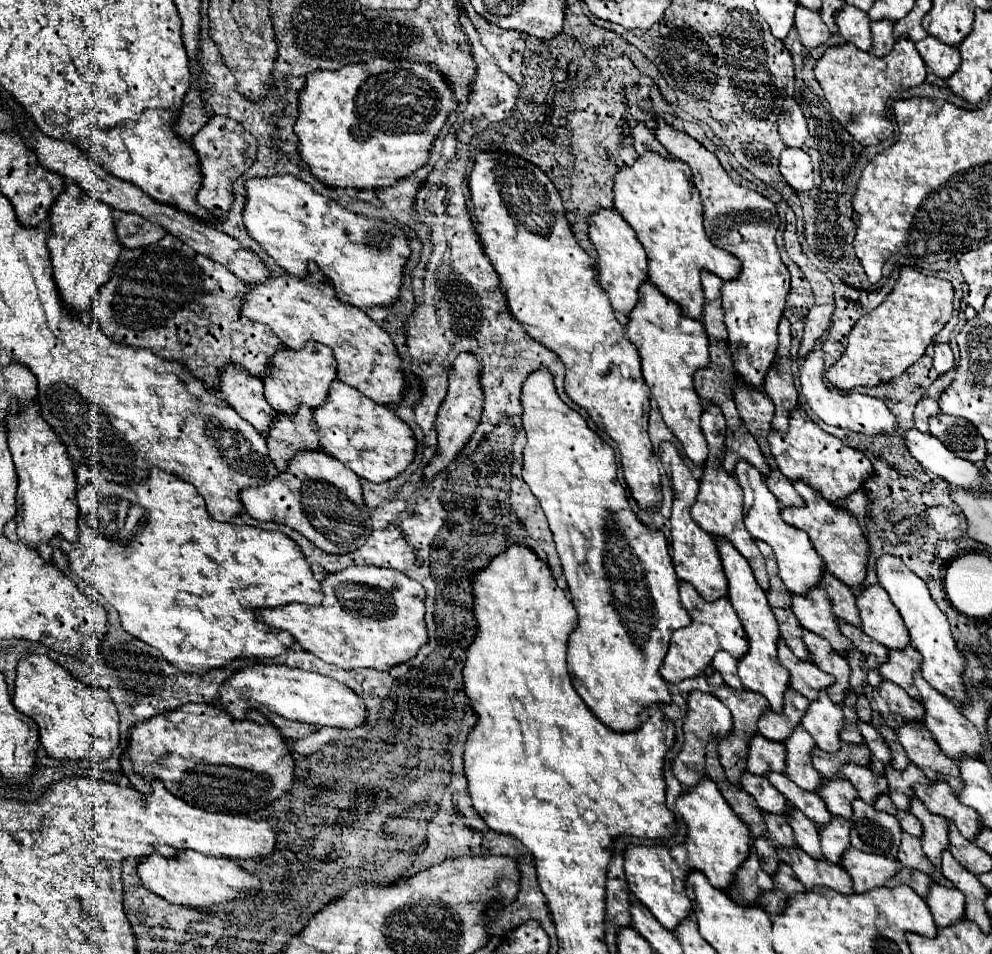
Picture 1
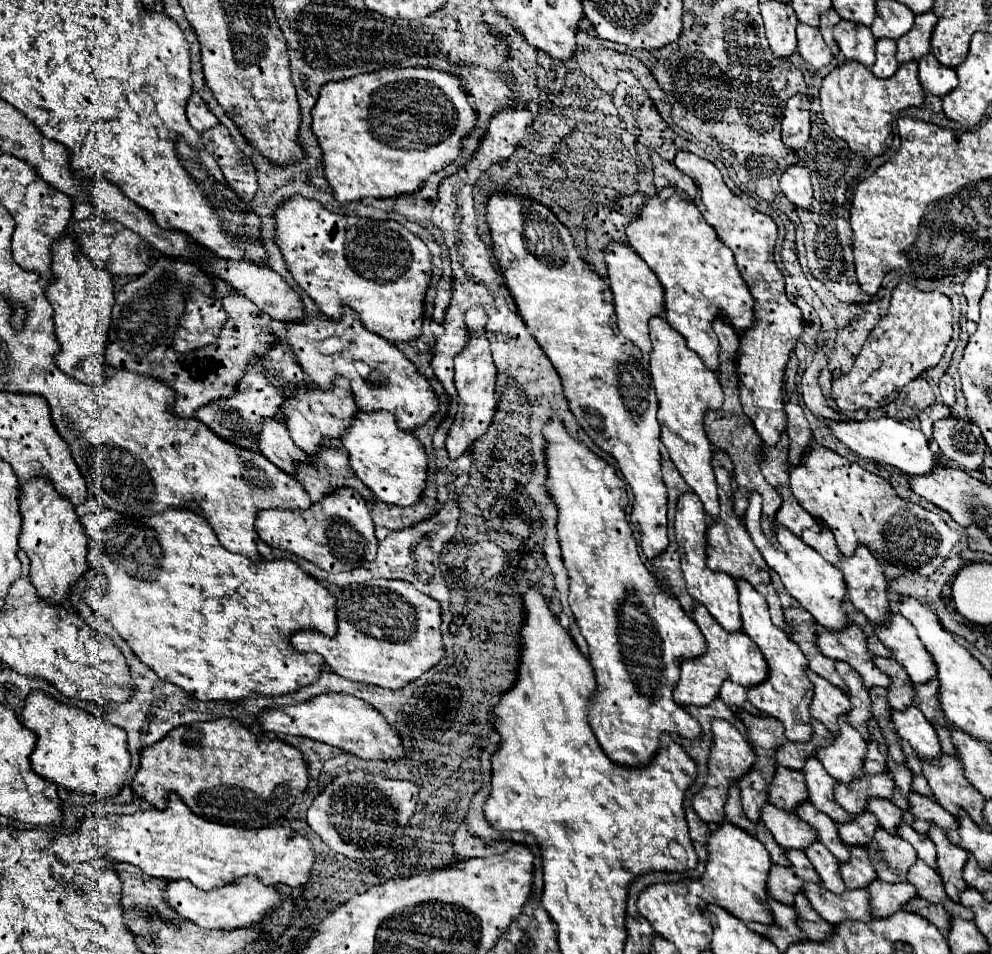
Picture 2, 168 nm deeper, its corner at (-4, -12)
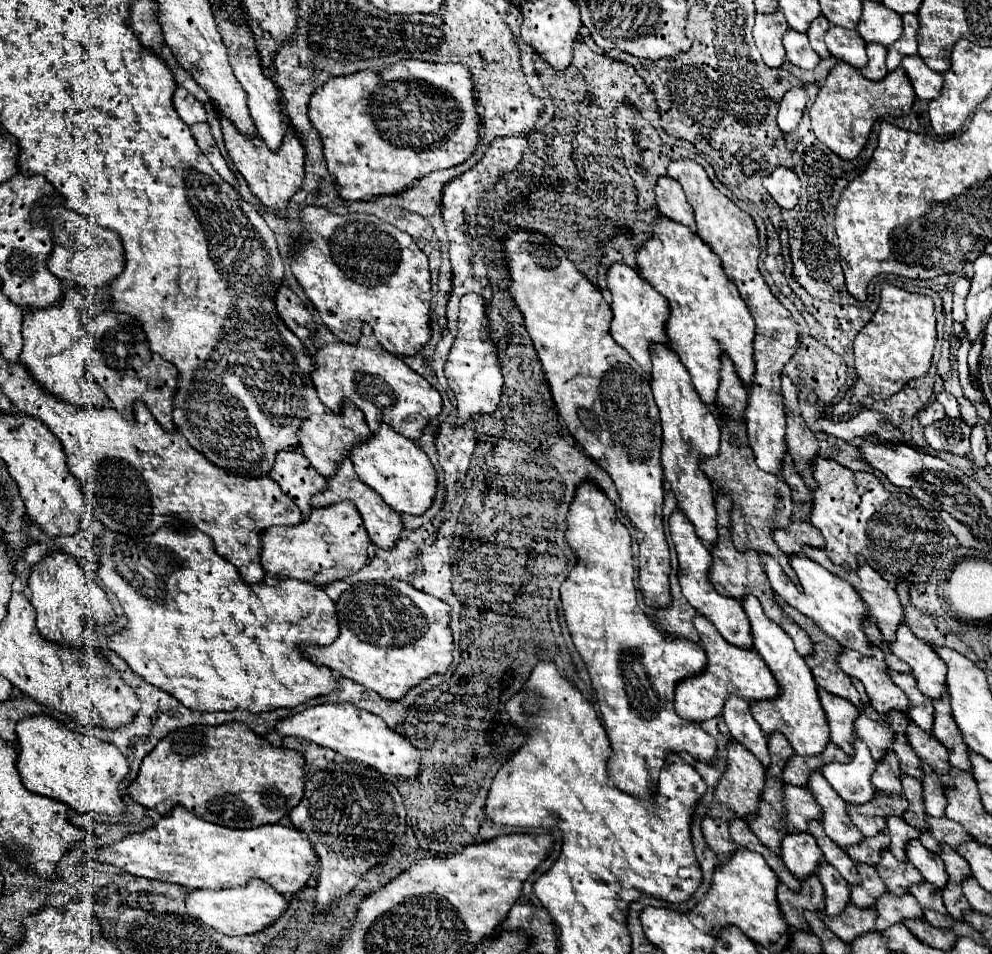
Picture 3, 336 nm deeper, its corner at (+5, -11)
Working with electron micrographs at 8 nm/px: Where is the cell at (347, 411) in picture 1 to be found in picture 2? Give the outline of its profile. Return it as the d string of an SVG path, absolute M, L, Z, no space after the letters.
M360 411L342 437L342 443L350 453L350 467L354 469L356 477L378 497L378 501L400 507L416 505L426 489L428 455L412 433L398 429L388 411L376 411L370 415Z

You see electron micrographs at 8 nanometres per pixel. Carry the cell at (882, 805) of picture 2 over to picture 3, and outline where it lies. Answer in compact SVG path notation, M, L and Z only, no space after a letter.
M887 816L885 822L887 822L887 832L891 836L889 850L899 860L905 860L905 844L911 838L919 838L919 830L913 828L913 826L909 826L909 824L905 824L905 820L899 818L899 816Z

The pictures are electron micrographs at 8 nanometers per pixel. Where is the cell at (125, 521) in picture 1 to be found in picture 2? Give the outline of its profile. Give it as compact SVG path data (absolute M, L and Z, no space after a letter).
M104 509L100 513L90 513L86 517L80 519L86 537L88 537L88 559L92 569L96 571L96 565L102 567L104 577L106 577L106 591L96 591L96 587L88 589L84 593L84 599L90 603L90 607L94 609L94 613L100 619L106 619L112 623L112 627L118 631L118 635L130 645L130 649L134 651L134 655L148 665L158 677L162 677L164 681L178 685L180 689L184 689L186 693L190 693L192 697L196 697L198 701L244 701L248 699L252 693L258 695L266 695L266 697L276 697L276 695L288 695L288 693L296 693L298 689L318 681L318 673L322 673L324 661L320 655L304 655L300 651L296 651L290 645L290 637L302 629L314 629L320 631L322 635L332 637L338 631L338 621L336 621L336 599L328 593L328 589L324 585L320 585L316 579L312 579L306 571L302 571L296 563L286 561L286 559L276 559L276 561L250 561L248 557L236 555L226 551L220 541L216 539L212 527L208 525L206 519L202 519L200 515L196 515L190 509L168 509L164 513L158 513L154 517L150 517L150 525L148 527L134 527L134 521L130 521L128 517L112 511L112 509Z

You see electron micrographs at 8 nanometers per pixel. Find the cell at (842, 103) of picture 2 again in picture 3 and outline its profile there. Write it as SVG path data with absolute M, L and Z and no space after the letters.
M837 62L809 110L811 126L815 136L823 144L827 144L835 154L839 154L843 160L855 160L859 152L865 148L875 120L887 114L893 116L909 114L913 100L915 100L913 86L909 84L909 78L905 76L905 72L901 72L901 68L889 72L879 82L871 82L865 80L861 72L855 70L853 66Z

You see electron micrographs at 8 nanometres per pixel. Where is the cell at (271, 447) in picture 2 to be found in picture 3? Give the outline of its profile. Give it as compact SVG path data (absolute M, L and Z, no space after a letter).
M279 450L269 476L299 506L303 518L307 518L311 512L311 496L325 488L325 478L305 460L299 450Z

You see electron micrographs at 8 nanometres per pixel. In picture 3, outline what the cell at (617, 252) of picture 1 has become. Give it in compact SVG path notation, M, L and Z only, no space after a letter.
M611 264L607 270L607 288L613 296L611 310L613 310L613 322L611 322L611 336L617 344L621 344L637 362L639 366L649 374L651 372L651 360L649 360L649 344L651 342L667 342L665 334L665 322L669 318L669 304L667 300L651 288L649 282L645 282L639 272L627 264Z

